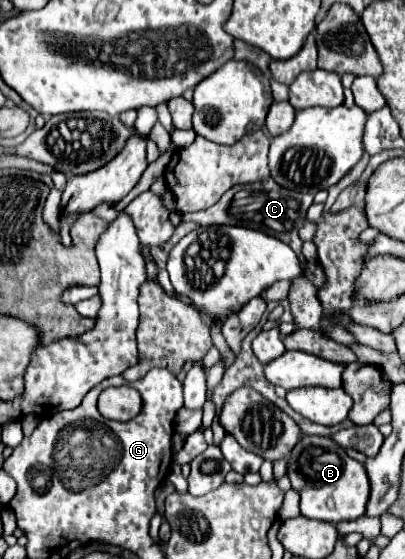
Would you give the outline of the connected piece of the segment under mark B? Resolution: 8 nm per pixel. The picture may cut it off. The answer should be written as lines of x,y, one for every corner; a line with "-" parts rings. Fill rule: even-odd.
304,436
288,456
288,476
290,476
292,488
300,492
300,512
306,518
338,524
342,520
356,520
366,512
366,502
370,498
368,474
360,462
346,456
344,448
334,444
328,436

